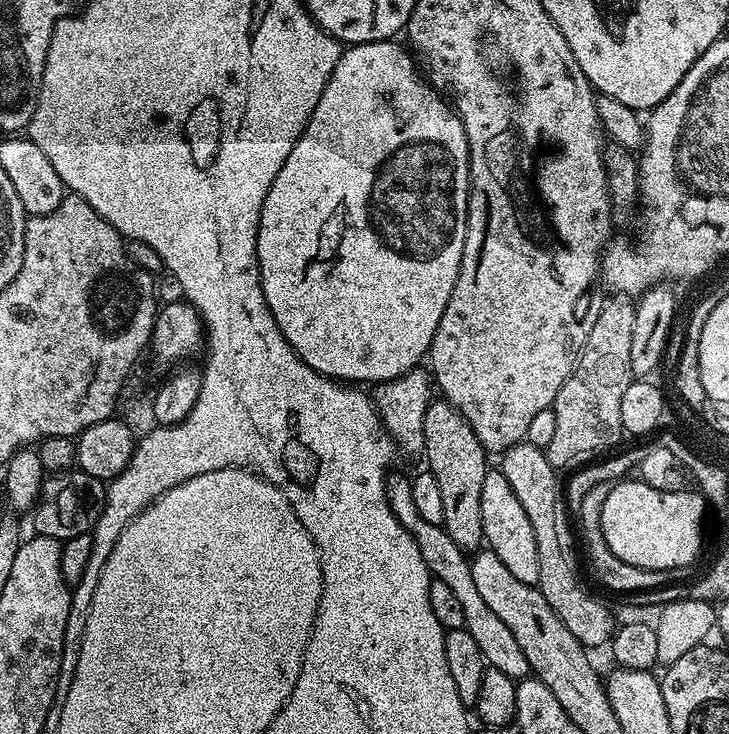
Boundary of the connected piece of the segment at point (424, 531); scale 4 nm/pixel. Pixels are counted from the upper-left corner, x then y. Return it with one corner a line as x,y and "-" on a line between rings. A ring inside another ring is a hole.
389,475
387,481
386,498
390,502
390,510
394,510
394,518
398,518
398,522
406,526
414,542
418,542
418,551
422,554
422,562
426,562
428,571
435,579
446,582
450,590
454,590
459,604
462,605
464,628
477,642
485,665
502,670
502,674
506,674
511,680
519,682
525,679
532,671
530,662
526,662
526,654
522,654
522,646
518,646
518,641
515,640
514,634
510,634
509,628
502,623
502,618
498,618
498,614
494,614
494,610
490,610
490,606
486,606
484,599
478,595
478,590
474,587
474,574
470,574
472,562
466,555
465,549
460,548
454,542
454,538
450,538
450,534
446,534
443,526
426,522
426,518
418,514
412,482
407,475
405,477

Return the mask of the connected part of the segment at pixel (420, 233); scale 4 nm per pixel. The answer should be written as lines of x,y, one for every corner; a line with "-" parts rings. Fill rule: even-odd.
392,40
345,47
338,58
338,66
334,66
330,74
330,82
326,82
326,90
322,90
322,98
318,98
318,106
314,106
314,114
310,114
306,130
298,142
294,142
290,158
286,158
282,170
278,170
278,178
274,178
266,194
256,231
256,257
266,306
270,306
274,322
278,322
286,342
290,342
306,366
329,380
375,386
413,371
419,365
416,363
431,353
434,330
438,330
442,310
446,310
454,282
458,282
462,246
466,242
468,193
471,187
468,139
460,116
455,107
428,83
411,51
407,47
399,48

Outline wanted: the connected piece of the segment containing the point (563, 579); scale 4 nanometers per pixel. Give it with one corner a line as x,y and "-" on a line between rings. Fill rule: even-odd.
527,442
515,444
499,457
498,471
514,486
530,526
534,526
534,538
538,542
538,566
540,567
540,593
550,602
554,614
562,618
566,630
578,638
589,650
599,644
607,645
614,635
612,612
584,585
580,568
576,565
576,544
572,541
572,528
568,525
566,492
559,480
558,469
550,466
547,451

